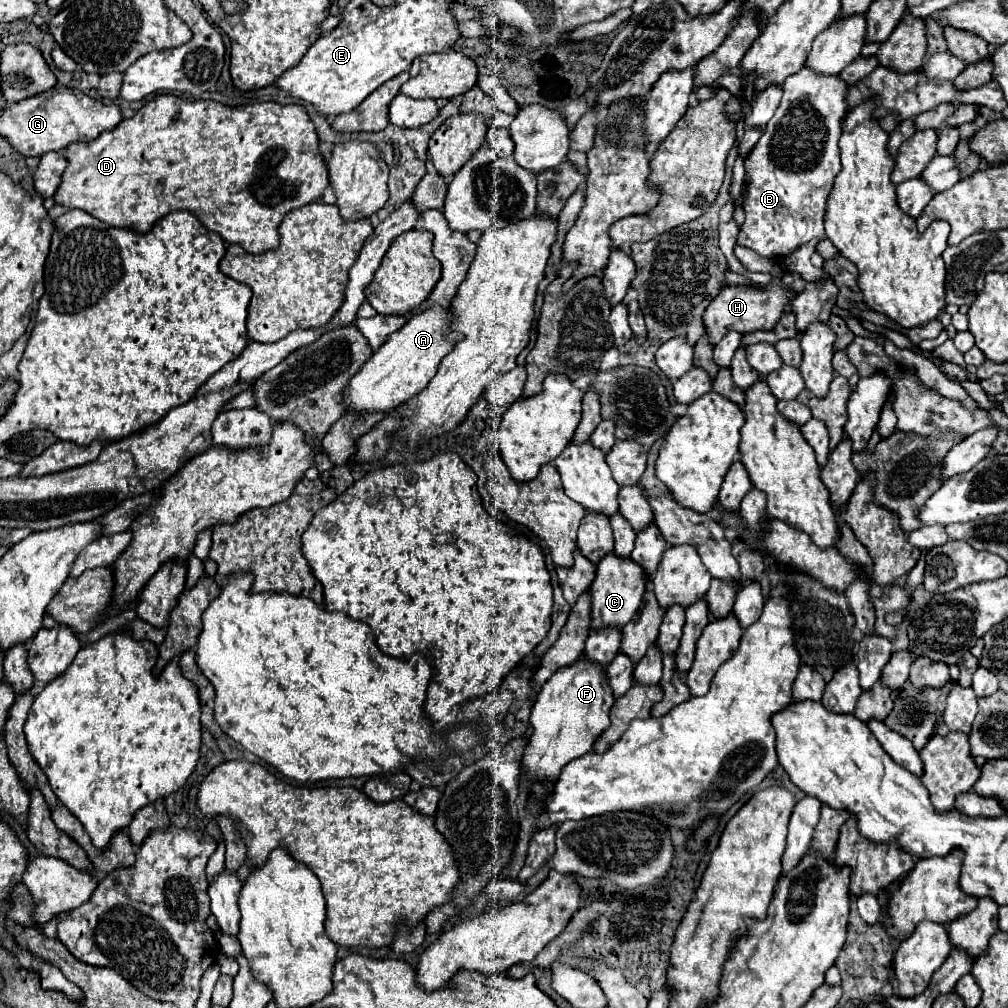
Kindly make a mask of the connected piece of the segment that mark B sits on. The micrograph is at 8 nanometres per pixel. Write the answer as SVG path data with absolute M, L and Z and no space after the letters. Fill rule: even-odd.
M805 68L783 82L783 98L763 136L745 158L745 222L737 244L775 260L793 254L809 240L825 238L823 218L835 176L841 172L839 138L847 84L839 76L815 76Z

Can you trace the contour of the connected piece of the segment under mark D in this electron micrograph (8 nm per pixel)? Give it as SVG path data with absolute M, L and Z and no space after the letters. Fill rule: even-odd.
M161 94L147 102L133 118L123 120L91 142L75 142L65 148L67 168L55 192L55 202L79 208L113 228L149 232L173 210L193 212L199 222L217 232L229 244L241 244L249 254L259 254L279 244L277 226L293 208L317 202L329 186L327 166L319 152L319 138L307 112L299 104L279 106L263 102L229 108L213 100L189 102L179 96Z

